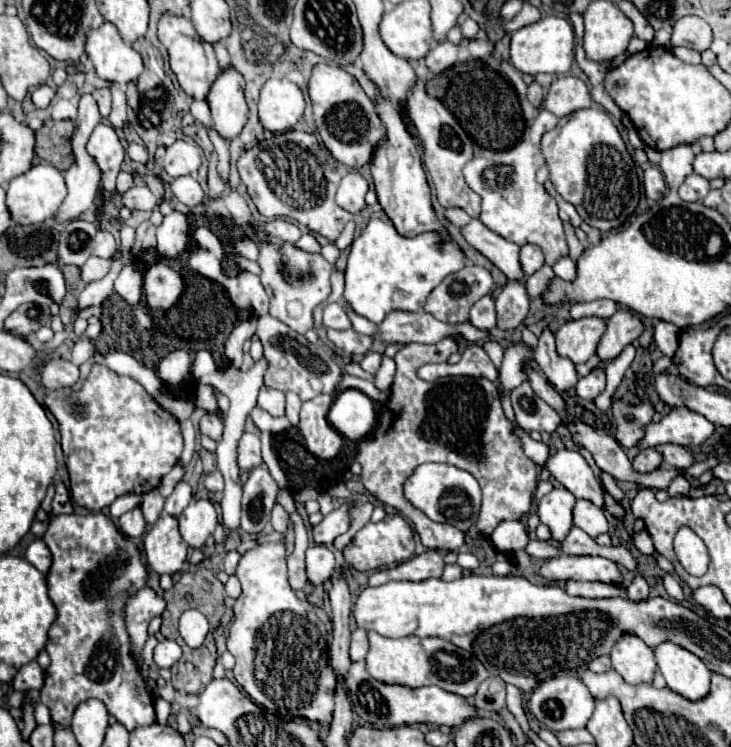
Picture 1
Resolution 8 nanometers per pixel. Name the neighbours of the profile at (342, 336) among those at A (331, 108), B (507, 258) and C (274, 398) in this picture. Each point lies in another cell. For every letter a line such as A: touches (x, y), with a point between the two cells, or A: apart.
A: apart
B: apart
C: apart

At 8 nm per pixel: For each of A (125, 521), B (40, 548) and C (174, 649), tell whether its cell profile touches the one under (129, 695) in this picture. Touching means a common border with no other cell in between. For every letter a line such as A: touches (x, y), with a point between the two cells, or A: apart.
A: touches (123, 533)
B: touches (50, 553)
C: apart

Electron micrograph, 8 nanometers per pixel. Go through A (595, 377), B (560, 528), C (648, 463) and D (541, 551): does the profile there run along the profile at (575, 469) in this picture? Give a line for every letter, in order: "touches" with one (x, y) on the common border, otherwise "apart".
A: apart
B: touches (569, 491)
C: apart
D: apart

